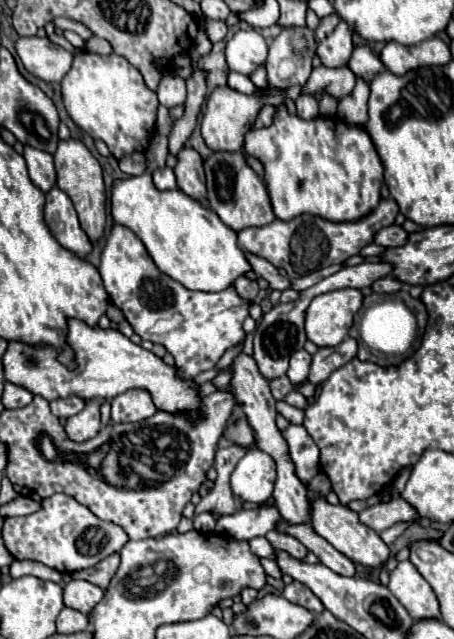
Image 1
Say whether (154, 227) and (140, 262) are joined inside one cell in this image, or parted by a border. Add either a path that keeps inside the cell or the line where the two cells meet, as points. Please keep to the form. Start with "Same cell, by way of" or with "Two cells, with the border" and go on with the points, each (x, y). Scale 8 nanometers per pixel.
Two cells, with the border (115, 225), (130, 228), (142, 240), (148, 254), (152, 257), (154, 264), (160, 269), (160, 272), (164, 272), (164, 274), (173, 278), (188, 290)

